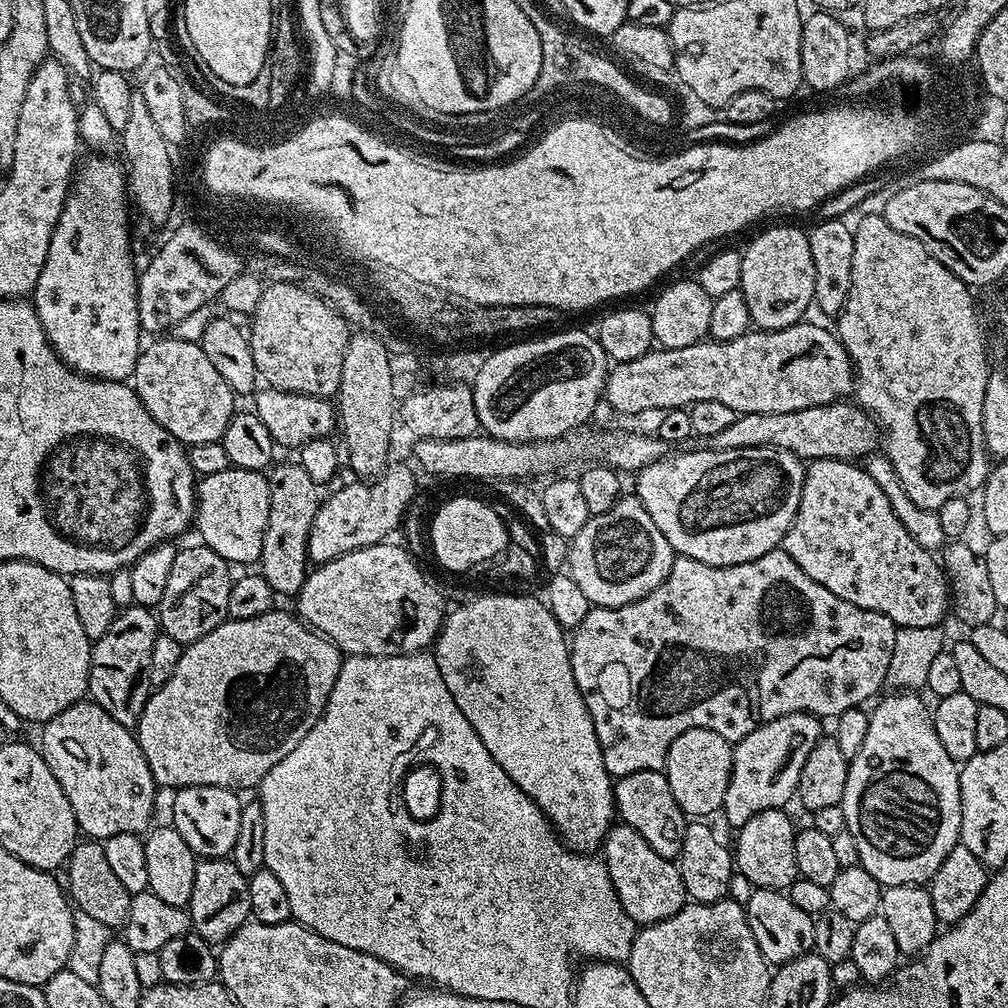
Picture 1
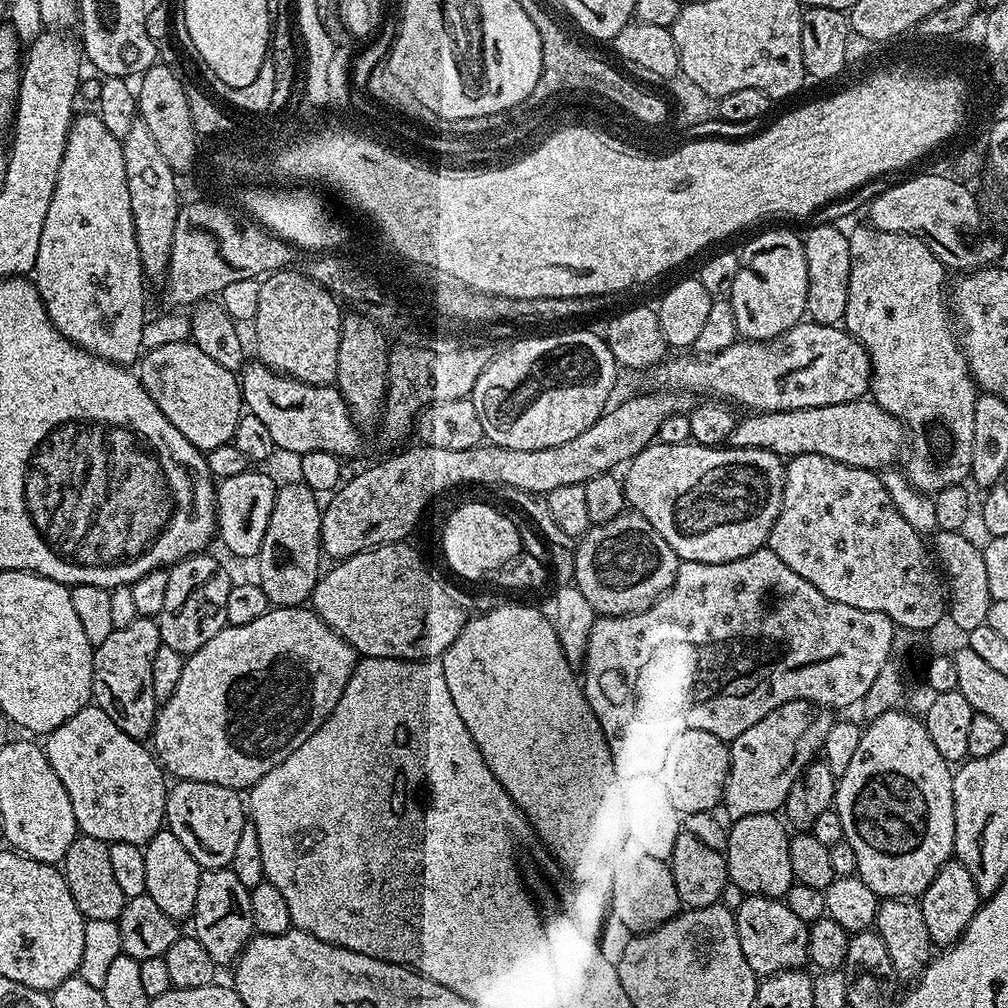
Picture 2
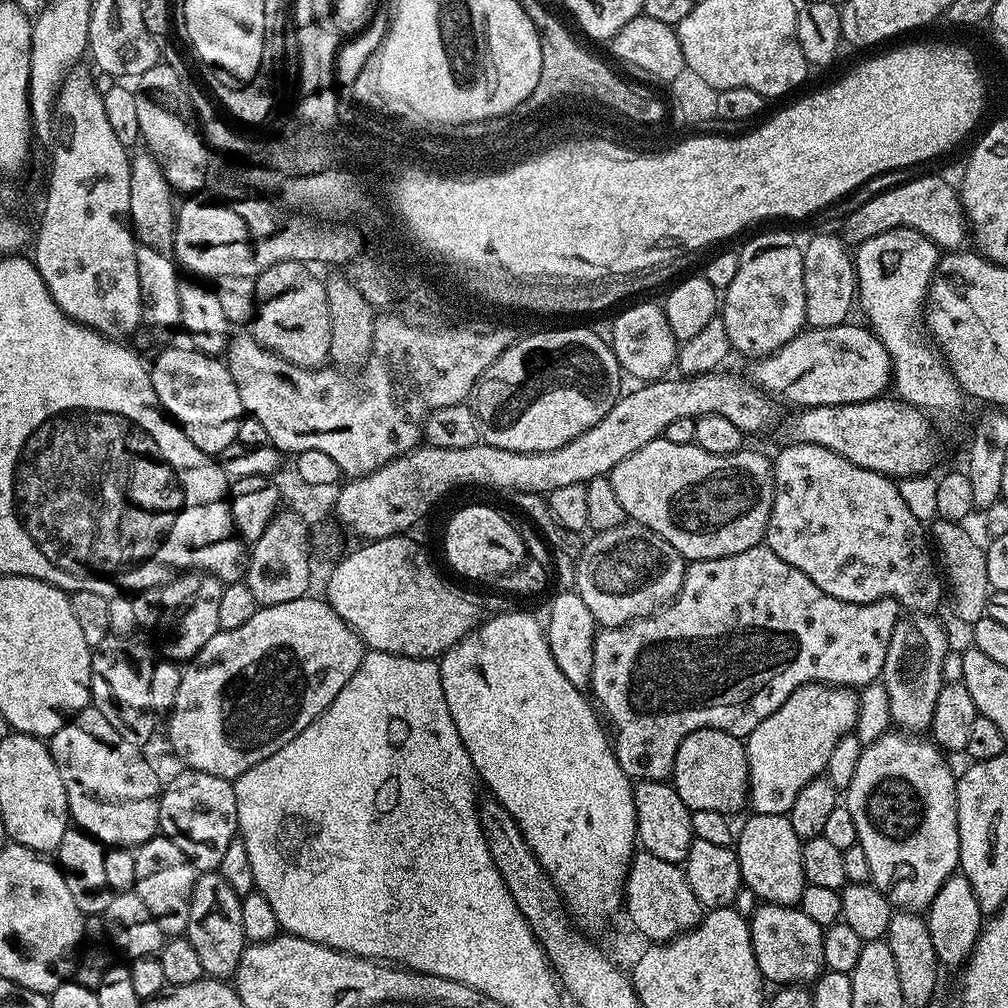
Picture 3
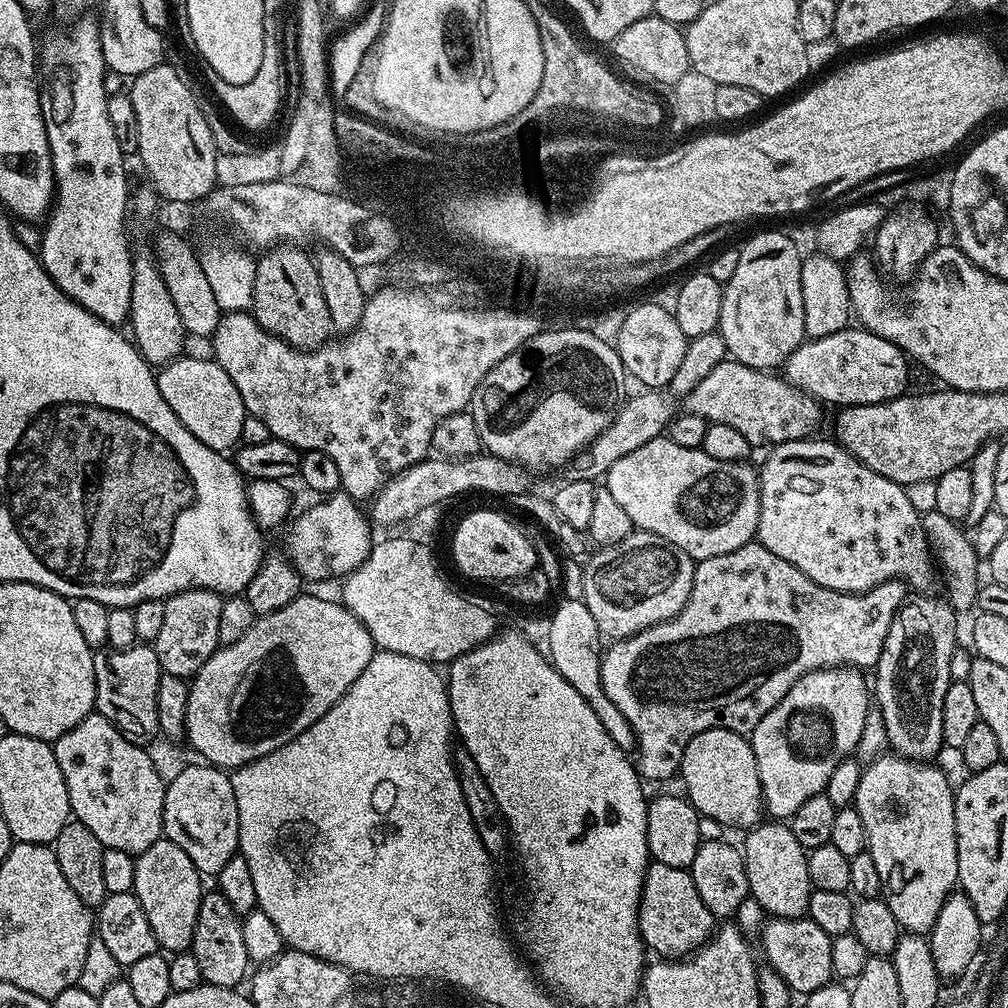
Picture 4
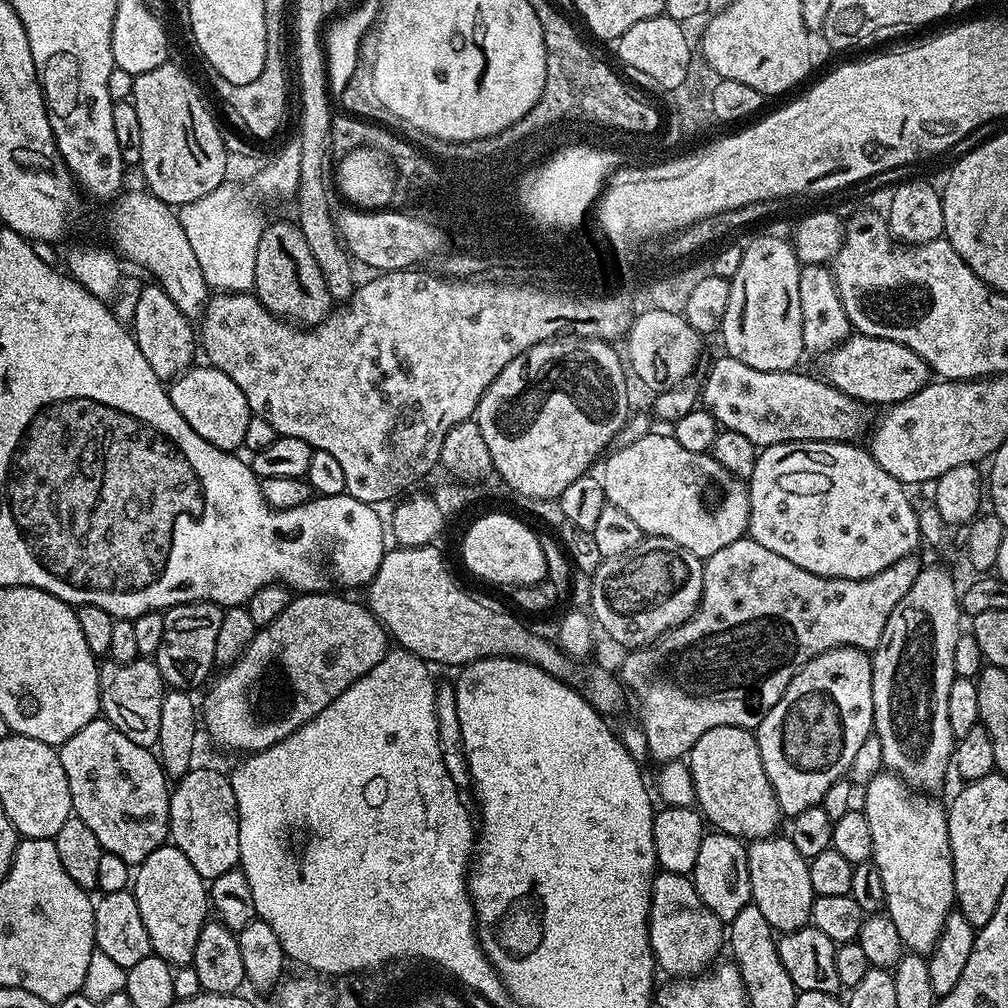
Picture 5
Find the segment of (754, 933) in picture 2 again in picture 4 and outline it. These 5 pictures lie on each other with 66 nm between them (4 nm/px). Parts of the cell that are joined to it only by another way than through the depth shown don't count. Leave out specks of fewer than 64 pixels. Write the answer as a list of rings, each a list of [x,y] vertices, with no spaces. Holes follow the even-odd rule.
[[[781,916],[765,919],[758,941],[764,947],[764,956],[768,959],[767,967],[778,973],[793,993],[807,994],[833,983],[834,977],[830,966],[832,937],[812,920],[791,920]]]

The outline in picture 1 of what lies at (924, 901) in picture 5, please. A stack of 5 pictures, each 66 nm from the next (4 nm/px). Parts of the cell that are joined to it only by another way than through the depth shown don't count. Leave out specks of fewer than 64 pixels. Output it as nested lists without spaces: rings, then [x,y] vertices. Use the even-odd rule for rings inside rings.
[[[896,690],[888,695],[892,696],[875,701],[876,709],[871,709],[869,729],[862,748],[848,765],[842,801],[844,827],[854,834],[854,842],[858,842],[859,867],[866,869],[884,888],[927,885],[938,866],[942,866],[946,854],[960,843],[960,768],[957,761],[946,754],[938,733],[934,731],[929,705],[924,705],[912,690]]]

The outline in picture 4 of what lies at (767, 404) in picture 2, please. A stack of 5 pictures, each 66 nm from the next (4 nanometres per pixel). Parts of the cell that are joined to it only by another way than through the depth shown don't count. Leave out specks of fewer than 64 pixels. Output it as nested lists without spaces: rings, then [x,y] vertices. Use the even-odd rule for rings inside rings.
[[[849,326],[826,338],[805,339],[782,365],[782,372],[788,383],[819,400],[821,405],[847,406],[877,404],[905,395],[908,364],[909,357],[894,342],[863,326]]]

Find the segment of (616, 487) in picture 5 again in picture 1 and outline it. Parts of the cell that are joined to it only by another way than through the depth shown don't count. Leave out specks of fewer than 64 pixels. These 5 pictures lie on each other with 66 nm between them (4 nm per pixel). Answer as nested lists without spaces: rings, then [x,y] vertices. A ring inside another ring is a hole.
[[[705,447],[703,451],[680,452],[677,456],[666,454],[662,459],[650,462],[650,466],[641,468],[634,476],[634,480],[636,480],[635,496],[642,502],[646,514],[650,514],[650,518],[654,518],[654,526],[658,526],[658,530],[662,530],[662,538],[666,538],[666,542],[670,542],[673,553],[686,558],[694,558],[698,562],[706,562],[710,566],[738,566],[742,562],[762,558],[762,554],[781,547],[785,534],[788,533],[790,526],[794,522],[794,514],[798,510],[802,482],[804,481],[805,461],[792,452],[787,452],[781,448],[743,448],[742,450],[716,452],[713,448]]]

